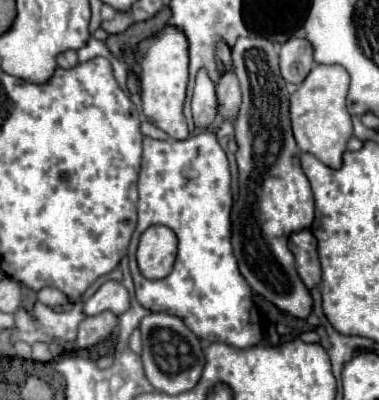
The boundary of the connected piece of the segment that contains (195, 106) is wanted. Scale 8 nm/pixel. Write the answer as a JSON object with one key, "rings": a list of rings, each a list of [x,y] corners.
{"rings":[[[200,69],[196,77],[194,97],[192,97],[192,113],[194,113],[194,125],[198,129],[206,129],[216,119],[216,93],[214,93],[214,81],[208,79],[206,71]]]}

